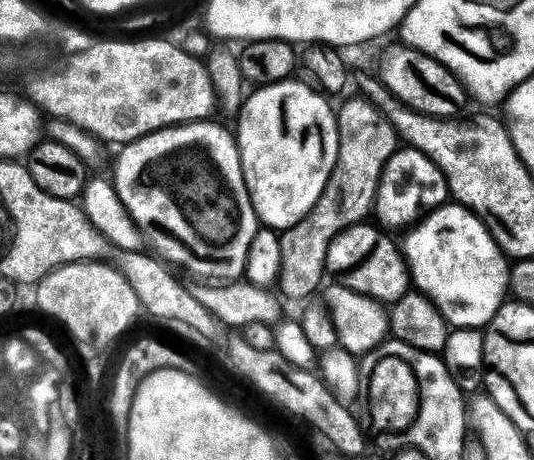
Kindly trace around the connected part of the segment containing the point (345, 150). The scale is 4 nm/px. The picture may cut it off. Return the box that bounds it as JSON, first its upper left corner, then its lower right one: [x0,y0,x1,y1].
[280,98,400,300]

